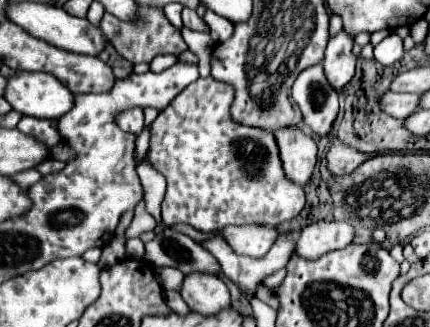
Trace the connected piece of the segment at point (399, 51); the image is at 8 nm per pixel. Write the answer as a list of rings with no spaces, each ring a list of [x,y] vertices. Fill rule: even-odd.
[[[395,33],[385,37],[377,47],[375,47],[375,59],[381,65],[393,65],[403,57],[403,39]]]

